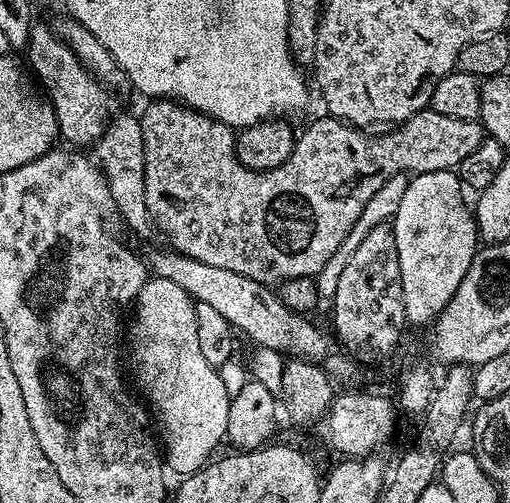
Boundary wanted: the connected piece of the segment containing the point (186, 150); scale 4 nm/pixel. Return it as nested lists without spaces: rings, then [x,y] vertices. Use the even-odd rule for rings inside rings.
[[[156,99],[154,101],[148,102],[148,107],[144,109],[143,115],[138,116],[139,124],[141,125],[141,133],[143,134],[143,140],[145,141],[145,205],[149,205],[149,217],[155,222],[156,232],[160,236],[164,235],[168,239],[170,246],[174,250],[178,251],[180,254],[188,255],[193,257],[193,261],[205,261],[205,265],[217,265],[217,269],[233,269],[233,273],[241,273],[241,277],[253,277],[253,281],[258,283],[266,283],[268,285],[282,285],[289,279],[309,279],[312,277],[318,277],[321,273],[321,269],[325,269],[325,261],[329,261],[329,257],[333,257],[333,253],[337,253],[337,249],[341,244],[348,242],[352,237],[351,230],[359,223],[359,218],[363,215],[363,210],[371,203],[371,198],[394,177],[398,171],[407,171],[406,173],[429,173],[430,171],[450,171],[452,169],[458,168],[461,161],[465,161],[465,157],[469,157],[469,153],[473,153],[473,149],[477,149],[477,145],[481,145],[485,138],[485,132],[483,130],[483,124],[470,119],[469,121],[461,121],[457,117],[449,117],[445,113],[437,113],[433,110],[418,111],[413,117],[409,117],[405,122],[398,124],[394,129],[388,130],[386,133],[368,133],[366,130],[352,127],[349,123],[343,123],[339,119],[333,119],[330,117],[322,117],[323,119],[315,119],[307,128],[302,132],[298,132],[297,138],[295,140],[295,148],[293,153],[288,157],[284,163],[277,165],[277,169],[269,169],[268,171],[254,171],[249,169],[245,165],[241,165],[241,161],[237,161],[235,156],[235,137],[236,132],[232,128],[227,127],[221,121],[217,121],[213,117],[208,115],[202,115],[200,111],[194,111],[191,107],[185,107],[182,103],[173,99]]]

